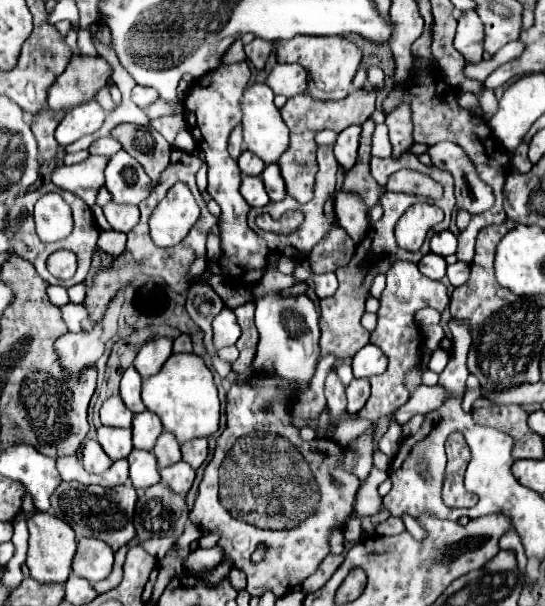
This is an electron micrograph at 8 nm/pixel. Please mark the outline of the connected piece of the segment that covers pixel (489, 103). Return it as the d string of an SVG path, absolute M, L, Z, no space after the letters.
M484 86L484 90L482 90L482 94L480 94L480 104L482 104L482 108L488 112L488 116L484 116L484 120L490 120L492 114L498 110L498 100L496 100L494 92L492 92L490 88L486 88L486 86Z

